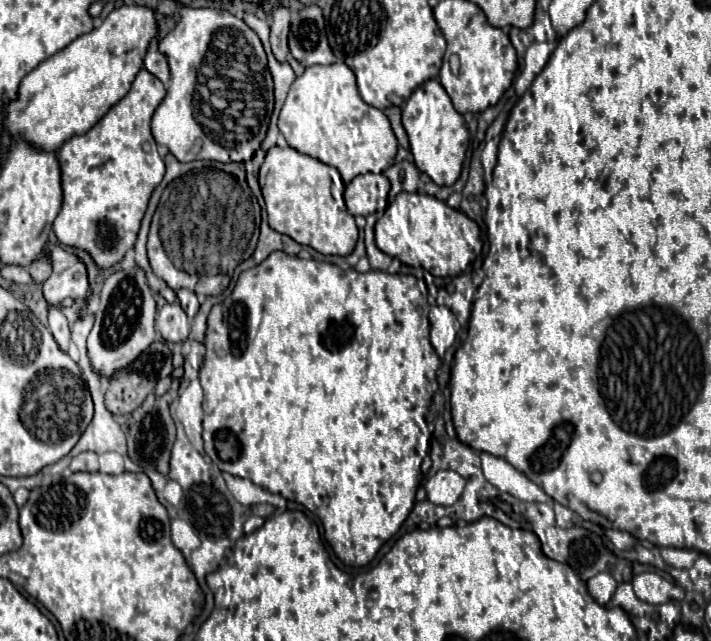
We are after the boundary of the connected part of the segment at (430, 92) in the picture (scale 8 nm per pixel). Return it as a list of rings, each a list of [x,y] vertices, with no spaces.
[[[432,78],[412,92],[412,96],[402,106],[402,124],[410,140],[410,152],[414,156],[416,168],[428,174],[438,186],[452,186],[460,176],[470,136],[462,114],[454,110],[438,80]]]

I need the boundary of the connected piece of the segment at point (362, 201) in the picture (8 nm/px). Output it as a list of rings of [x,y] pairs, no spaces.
[[[384,174],[356,176],[344,192],[344,202],[354,216],[368,216],[383,211],[388,205],[389,180]]]

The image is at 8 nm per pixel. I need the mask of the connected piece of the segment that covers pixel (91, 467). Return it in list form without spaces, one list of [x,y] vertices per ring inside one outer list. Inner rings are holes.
[[[82,452],[72,458],[70,464],[72,472],[98,472],[98,456],[94,452]]]

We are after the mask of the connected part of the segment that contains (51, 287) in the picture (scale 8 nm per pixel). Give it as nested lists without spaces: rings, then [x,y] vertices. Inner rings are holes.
[[[48,244],[46,246],[48,250],[48,260],[52,264],[52,276],[44,282],[44,296],[46,300],[52,300],[48,304],[60,304],[64,298],[86,298],[90,294],[90,288],[88,288],[88,276],[86,276],[86,266],[72,254],[64,252],[58,244]]]

